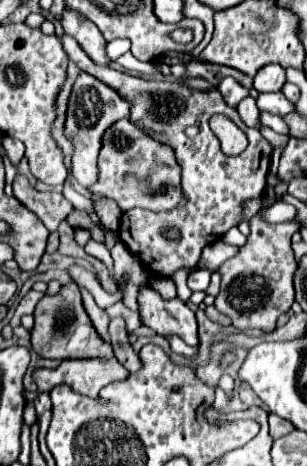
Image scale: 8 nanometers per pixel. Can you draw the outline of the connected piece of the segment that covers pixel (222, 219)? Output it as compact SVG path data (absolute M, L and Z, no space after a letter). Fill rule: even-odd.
M68 34L62 38L62 46L68 58L74 60L82 72L100 78L100 82L106 82L106 86L112 86L112 90L124 94L124 98L132 102L128 120L134 126L140 126L140 130L144 130L158 142L166 142L166 146L174 150L176 162L182 168L182 194L186 196L186 202L168 212L148 212L142 208L126 210L120 220L118 238L128 246L132 254L136 254L144 268L154 276L170 276L182 266L196 266L204 246L220 240L230 228L242 222L242 204L248 200L256 200L264 194L266 176L272 162L270 142L258 130L248 128L242 122L240 114L224 104L216 88L194 90L178 82L144 80L126 72L118 72L110 66L100 66L92 62L84 54L80 44ZM176 108L184 110L176 116ZM214 114L228 116L240 130L246 132L248 148L242 154L226 156L220 150L220 140L214 136L208 124L208 120ZM166 226L178 228L182 232L182 238L178 242L166 240L160 234L160 230Z

